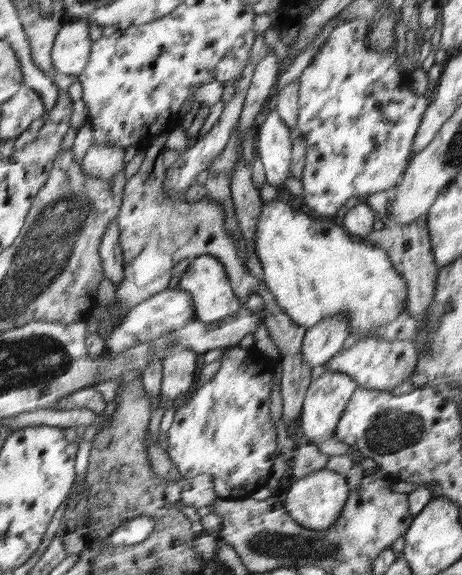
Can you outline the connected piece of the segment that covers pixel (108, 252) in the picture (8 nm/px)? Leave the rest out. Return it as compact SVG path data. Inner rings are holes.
M116 220L106 230L104 243L102 243L102 259L105 262L105 274L114 283L119 284L124 273L124 255L120 243L120 222Z

